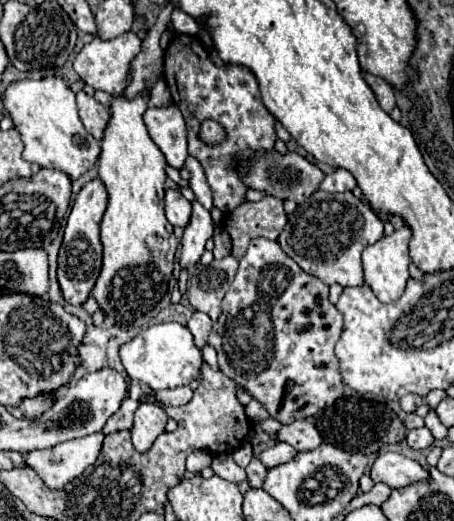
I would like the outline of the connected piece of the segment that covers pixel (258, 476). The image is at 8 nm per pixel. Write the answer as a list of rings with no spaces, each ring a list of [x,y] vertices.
[[[253,457],[251,463],[245,467],[245,473],[247,473],[247,481],[249,481],[249,485],[255,487],[255,489],[259,489],[259,487],[263,485],[263,481],[265,481],[267,469],[265,469],[265,465],[263,465],[259,459]]]

